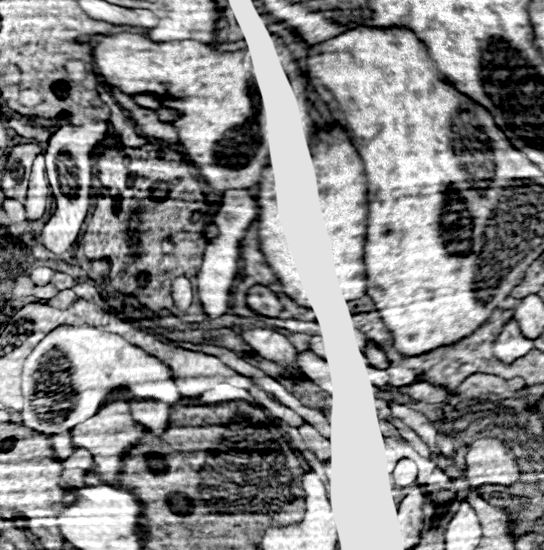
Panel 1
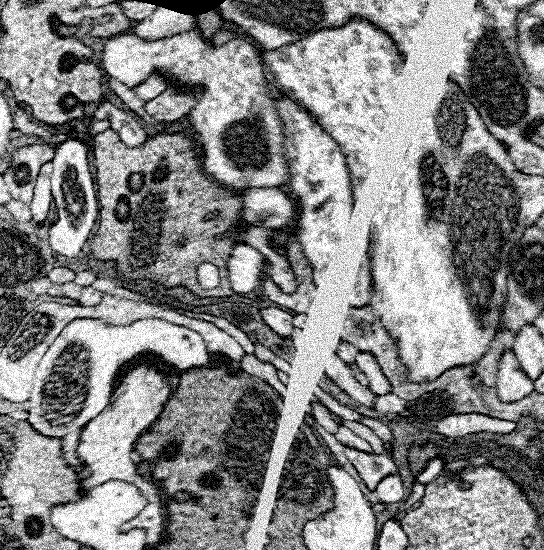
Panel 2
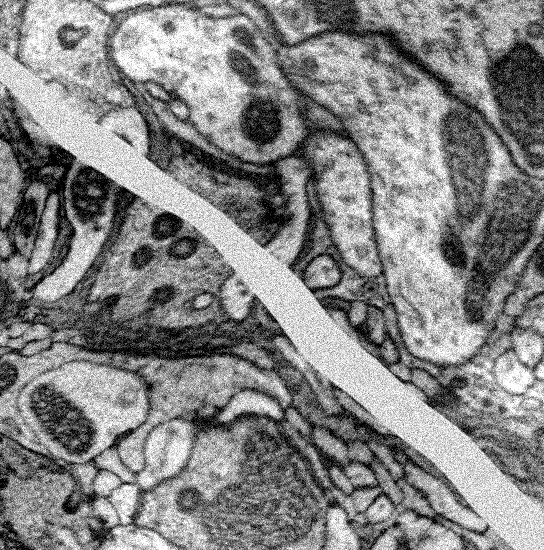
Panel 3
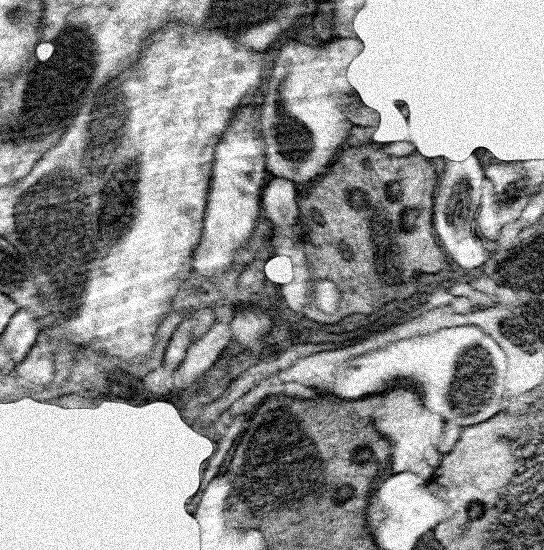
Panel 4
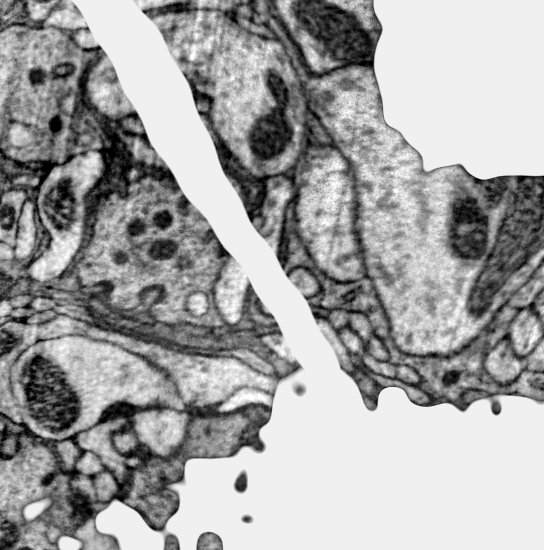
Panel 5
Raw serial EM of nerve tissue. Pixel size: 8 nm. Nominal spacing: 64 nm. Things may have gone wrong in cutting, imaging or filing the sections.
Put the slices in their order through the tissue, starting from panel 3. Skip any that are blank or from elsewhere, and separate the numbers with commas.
3, 5, 1, 4, 2

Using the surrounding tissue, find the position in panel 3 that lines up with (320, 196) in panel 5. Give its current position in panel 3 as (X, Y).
(337, 176)

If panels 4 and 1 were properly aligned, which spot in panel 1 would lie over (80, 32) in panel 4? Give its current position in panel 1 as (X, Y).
(490, 35)

